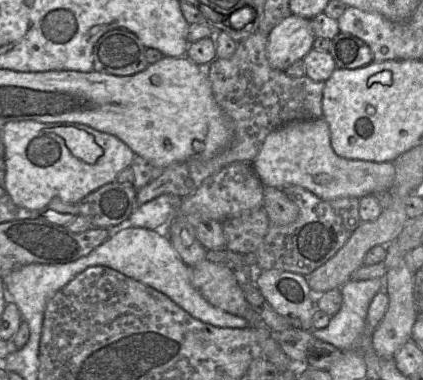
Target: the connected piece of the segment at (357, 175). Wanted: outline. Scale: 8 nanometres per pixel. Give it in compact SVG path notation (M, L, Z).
M323 117L292 121L273 130L265 138L252 166L266 187L283 189L298 185L324 200L361 198L376 191L390 190L396 174L393 162L352 160L338 156L331 146L330 128Z

